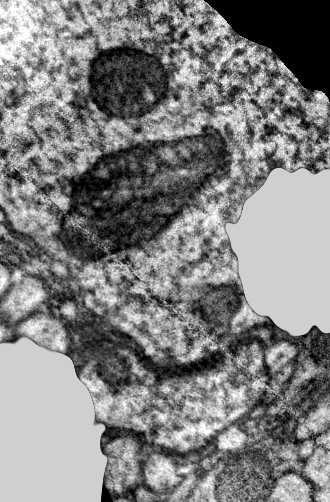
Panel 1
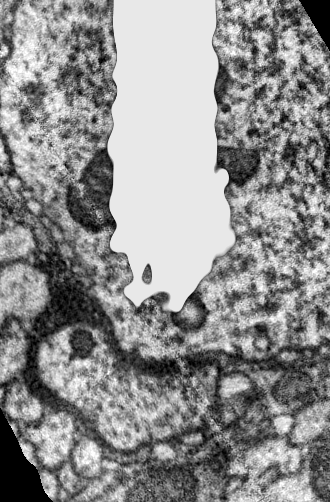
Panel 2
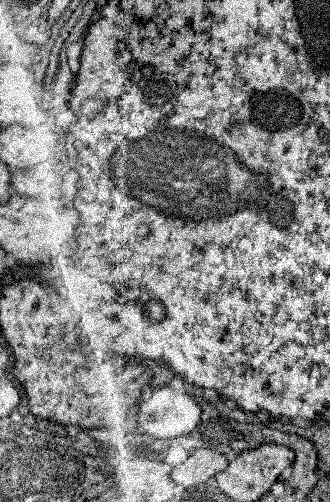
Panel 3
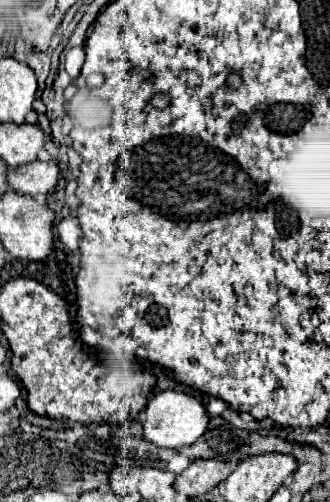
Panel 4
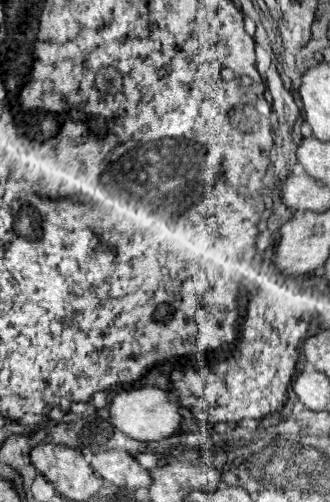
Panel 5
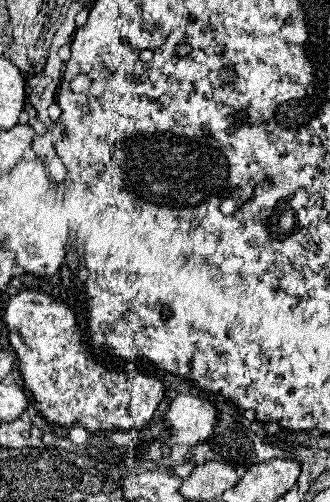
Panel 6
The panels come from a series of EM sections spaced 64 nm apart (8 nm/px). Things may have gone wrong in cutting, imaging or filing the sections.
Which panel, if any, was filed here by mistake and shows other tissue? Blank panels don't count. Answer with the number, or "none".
none

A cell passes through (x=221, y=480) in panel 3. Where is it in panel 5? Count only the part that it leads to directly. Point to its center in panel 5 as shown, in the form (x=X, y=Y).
(x=74, y=479)

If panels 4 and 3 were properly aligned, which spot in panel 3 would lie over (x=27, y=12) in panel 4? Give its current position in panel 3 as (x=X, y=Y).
(x=24, y=5)

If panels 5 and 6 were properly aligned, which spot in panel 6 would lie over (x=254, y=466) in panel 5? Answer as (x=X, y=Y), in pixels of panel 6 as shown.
(x=77, y=474)

